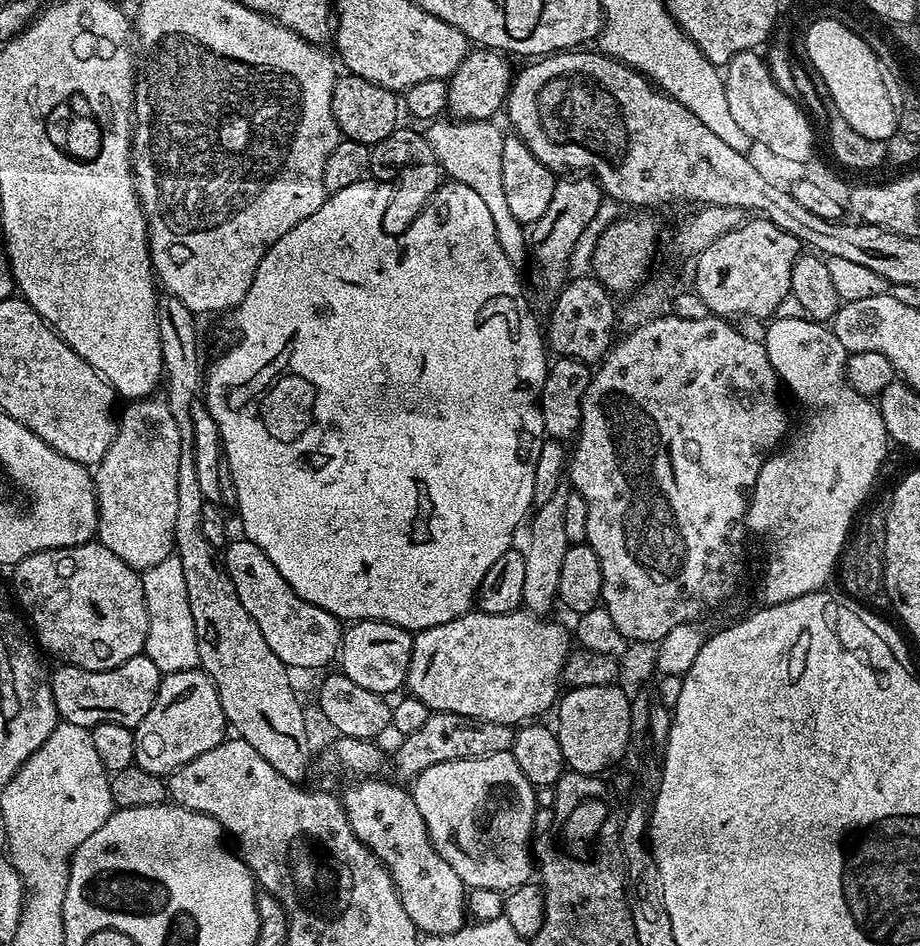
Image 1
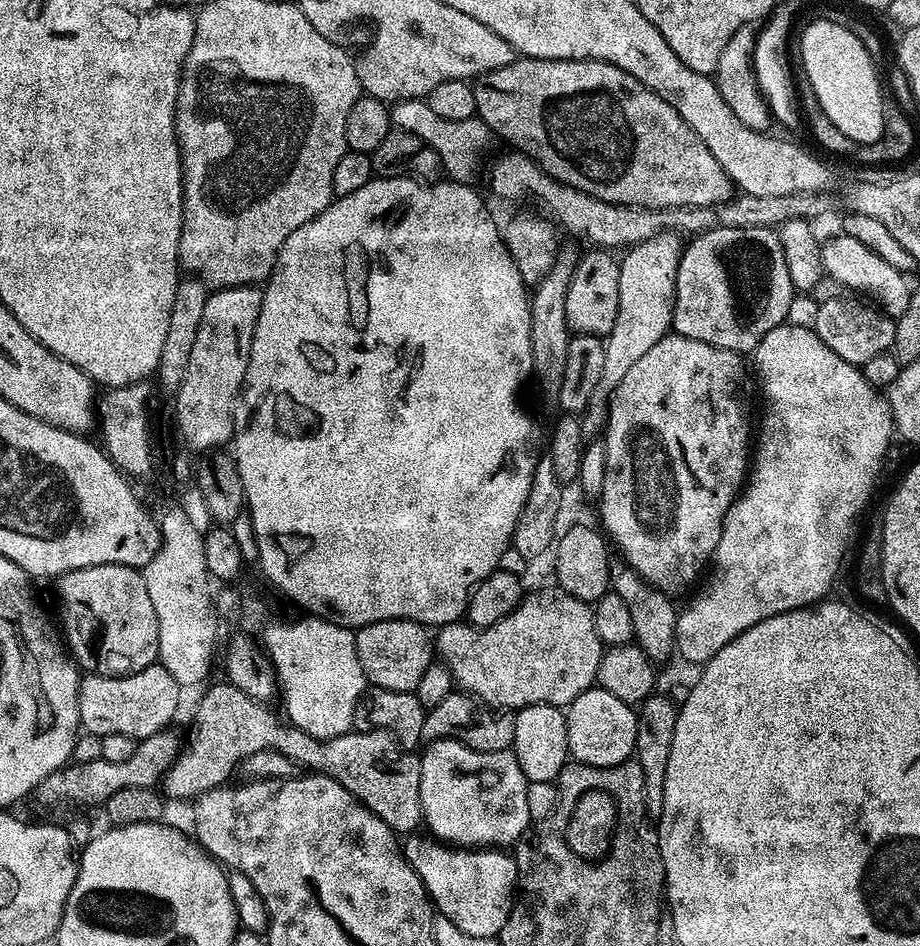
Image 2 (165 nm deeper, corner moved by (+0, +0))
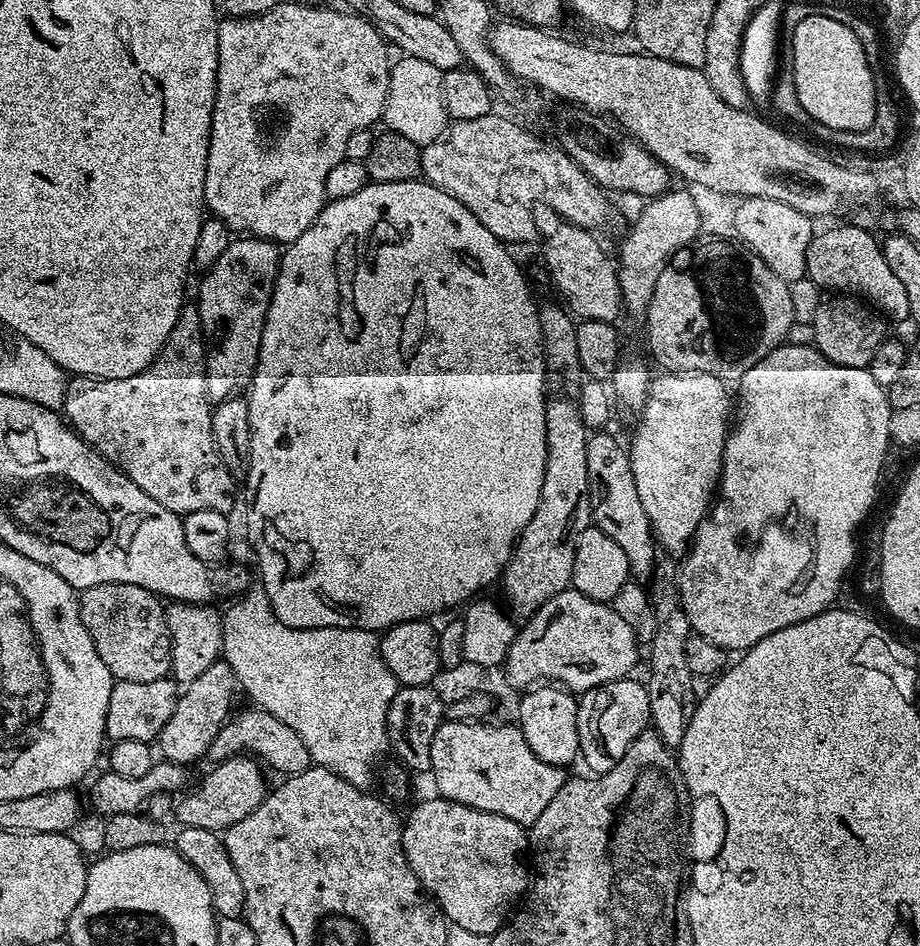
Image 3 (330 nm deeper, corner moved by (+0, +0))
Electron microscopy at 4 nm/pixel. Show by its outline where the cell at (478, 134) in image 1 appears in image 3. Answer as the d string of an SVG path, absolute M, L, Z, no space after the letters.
M404 56L397 64L395 61L391 70L382 117L387 131L402 134L402 138L410 138L410 142L421 146L434 142L434 138L438 138L438 134L442 134L450 123L446 106L442 102L444 73L438 70L438 66L430 66L430 62L422 62L422 58L413 56Z

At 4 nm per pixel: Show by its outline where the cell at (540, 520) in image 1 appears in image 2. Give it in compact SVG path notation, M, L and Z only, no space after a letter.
M665 229L646 242L631 246L619 261L618 315L614 327L605 337L605 361L601 377L594 386L587 406L580 414L580 432L585 439L597 437L607 425L608 403L627 371L647 350L666 336L671 329L673 302L676 299L678 262L683 252L683 239L674 230Z

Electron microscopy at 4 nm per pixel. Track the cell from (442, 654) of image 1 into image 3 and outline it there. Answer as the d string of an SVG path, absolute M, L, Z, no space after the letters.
M571 586L554 594L554 598L550 598L536 613L527 617L523 624L517 631L502 665L502 673L504 672L505 678L508 679L509 686L520 688L519 690L531 689L541 682L555 682L573 694L583 694L591 688L625 679L640 656L641 645L634 630L630 630L630 626L626 626L626 622L618 618L611 603L586 598L586 594Z

